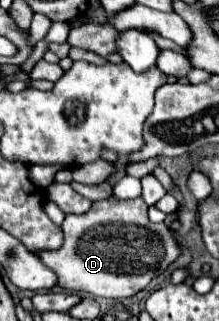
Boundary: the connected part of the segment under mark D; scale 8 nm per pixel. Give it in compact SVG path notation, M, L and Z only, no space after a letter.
M117 197L95 201L83 215L67 215L63 233L65 241L59 251L37 253L37 257L57 275L59 287L75 293L111 299L133 297L179 257L175 237L165 223L149 221L147 205L141 197L131 201Z

